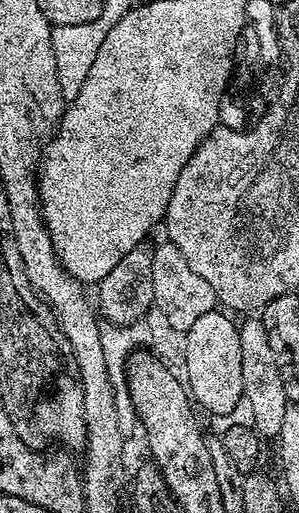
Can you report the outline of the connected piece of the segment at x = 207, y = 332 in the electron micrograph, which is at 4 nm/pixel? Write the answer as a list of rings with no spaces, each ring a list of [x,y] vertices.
[[[216,310],[201,314],[197,322],[185,333],[183,344],[183,368],[187,371],[185,384],[194,403],[207,414],[229,414],[233,406],[243,397],[241,382],[241,338],[239,324],[231,321],[226,311]]]

